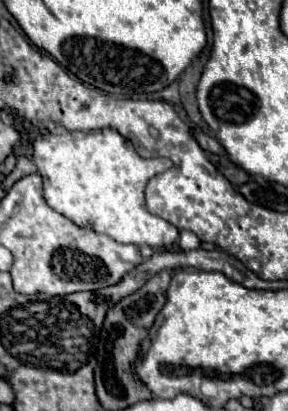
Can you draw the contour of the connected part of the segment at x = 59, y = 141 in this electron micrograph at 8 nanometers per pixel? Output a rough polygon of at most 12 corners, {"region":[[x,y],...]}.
{"region":[[119,131],[37,137],[47,205],[117,243],[169,247],[143,159]]}

